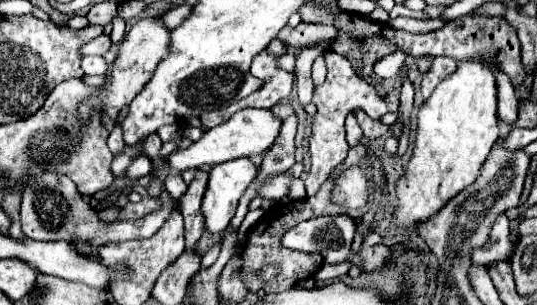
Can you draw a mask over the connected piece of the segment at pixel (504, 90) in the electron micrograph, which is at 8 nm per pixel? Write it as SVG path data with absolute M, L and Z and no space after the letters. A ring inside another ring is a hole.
M492 69L494 77L496 77L496 87L498 87L498 115L500 119L504 119L508 125L512 125L518 117L518 97L514 93L514 87L510 83L510 79L506 77L506 73Z

